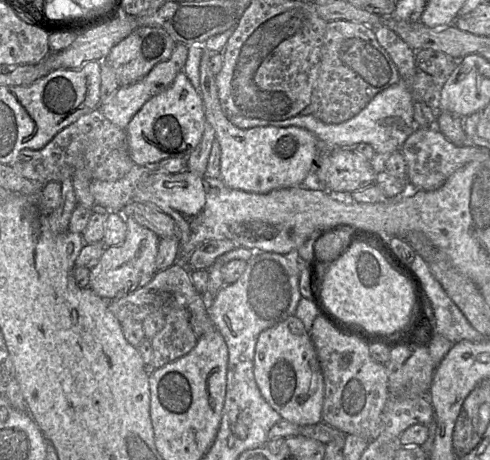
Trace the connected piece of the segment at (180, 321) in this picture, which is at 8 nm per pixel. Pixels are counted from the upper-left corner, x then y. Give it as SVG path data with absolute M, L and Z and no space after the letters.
M188 308L176 309L165 316L165 325L152 339L150 369L160 368L188 354L198 338L190 324Z

